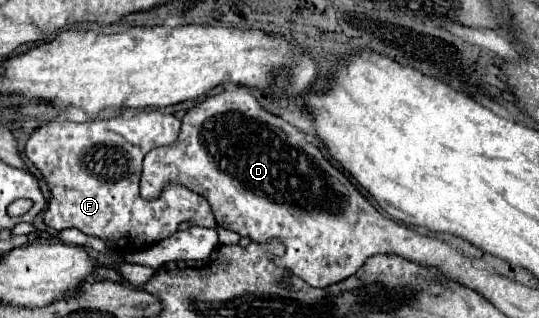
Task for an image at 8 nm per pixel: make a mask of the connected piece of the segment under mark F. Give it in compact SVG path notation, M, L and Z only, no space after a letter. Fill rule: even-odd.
M158 110L152 112L152 142L150 138L140 138L140 146L106 128L104 120L98 118L82 124L54 120L40 126L28 138L24 152L28 160L42 172L48 190L52 192L48 210L44 212L44 224L58 232L66 228L78 228L88 236L112 240L110 246L120 254L140 252L170 238L180 230L182 222L214 228L216 220L204 196L198 196L178 184L166 188L158 200L146 202L140 198L142 160L146 152L158 146L174 144L178 132L180 120ZM88 152L94 152L94 168L90 168L86 162Z

